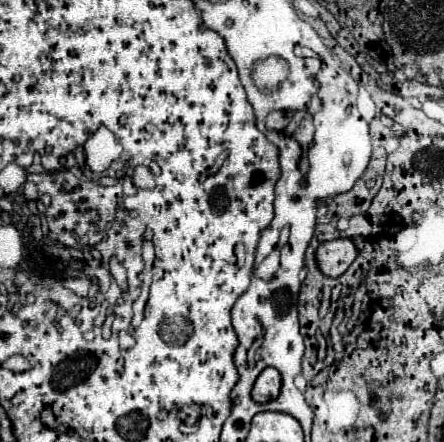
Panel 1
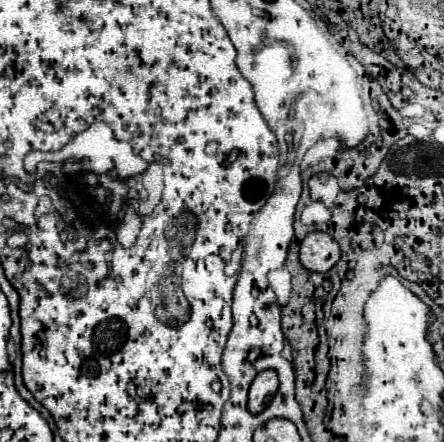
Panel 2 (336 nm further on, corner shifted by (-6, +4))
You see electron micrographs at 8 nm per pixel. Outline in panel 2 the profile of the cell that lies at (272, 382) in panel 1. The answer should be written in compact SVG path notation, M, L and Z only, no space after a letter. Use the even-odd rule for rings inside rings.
M264 370L260 372L252 386L250 386L250 394L248 394L248 410L252 414L262 412L270 400L274 398L274 394L278 392L278 376L274 370Z

